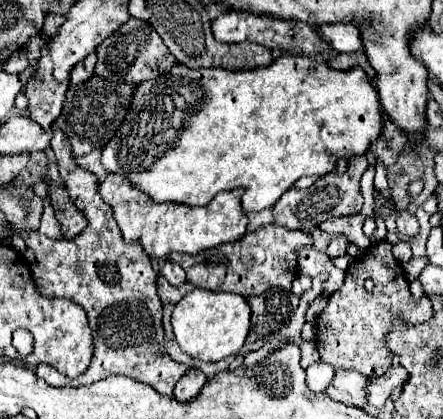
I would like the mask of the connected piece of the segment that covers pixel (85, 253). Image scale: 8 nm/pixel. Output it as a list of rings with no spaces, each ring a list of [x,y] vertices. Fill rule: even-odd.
[[[54,130],[50,147],[58,160],[64,188],[72,204],[88,220],[88,226],[74,240],[52,240],[40,236],[40,232],[20,236],[36,254],[36,264],[32,264],[30,270],[38,294],[46,298],[68,298],[86,310],[94,338],[94,356],[80,378],[68,378],[48,364],[37,366],[36,376],[50,386],[90,386],[92,382],[120,374],[144,382],[172,398],[176,382],[190,366],[174,362],[164,348],[162,304],[156,292],[156,272],[152,270],[150,258],[138,244],[132,246],[122,240],[120,228],[112,218],[112,208],[98,194],[96,176],[76,166],[68,140],[60,130]]]

